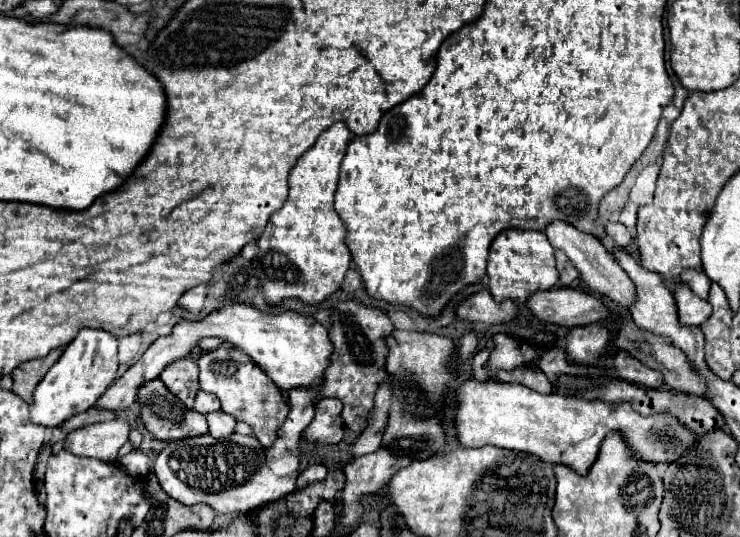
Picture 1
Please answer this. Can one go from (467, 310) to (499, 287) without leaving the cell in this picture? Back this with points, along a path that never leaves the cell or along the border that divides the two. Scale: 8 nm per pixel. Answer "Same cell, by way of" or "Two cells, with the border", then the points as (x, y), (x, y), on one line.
Two cells, with the border (486, 287), (496, 303), (500, 304), (502, 301), (512, 300), (519, 305)

